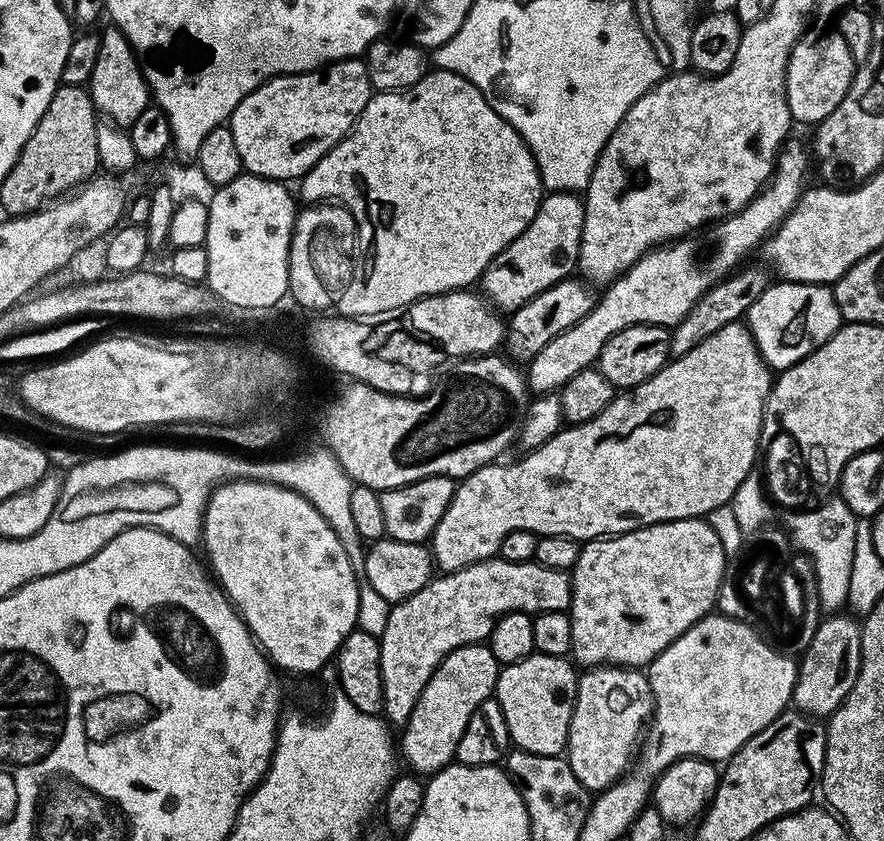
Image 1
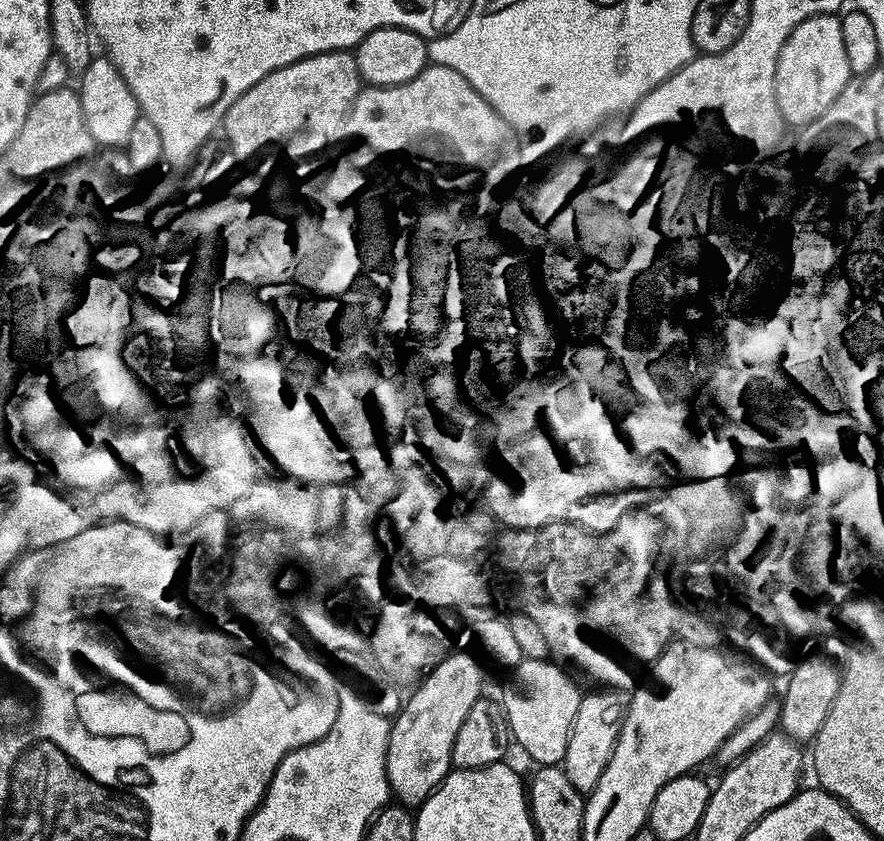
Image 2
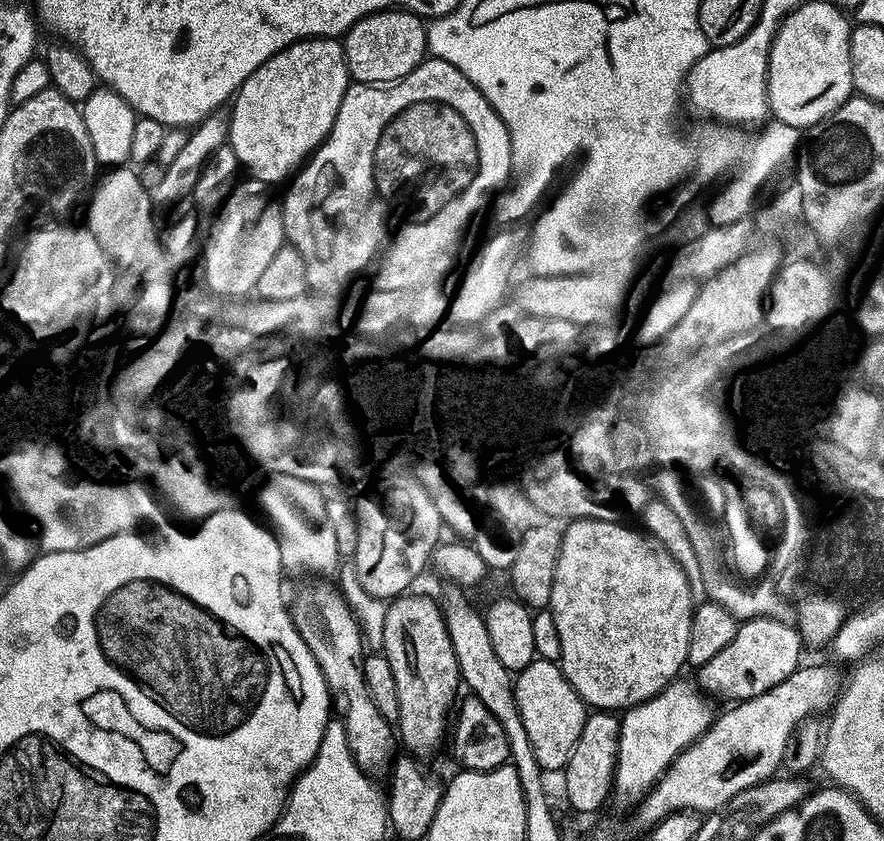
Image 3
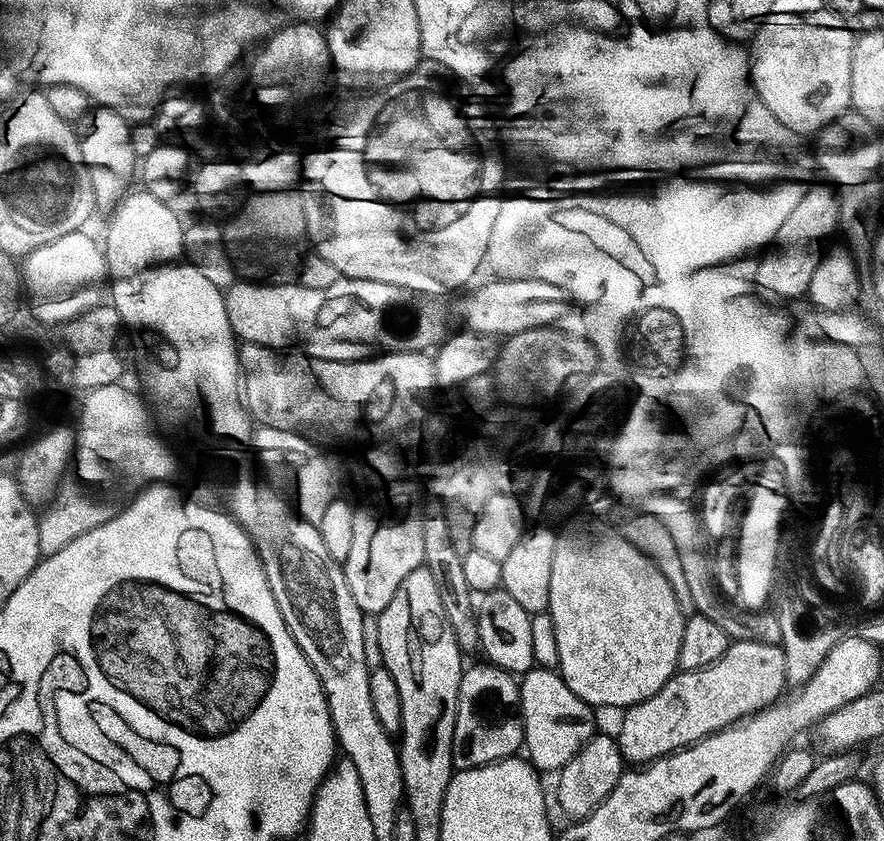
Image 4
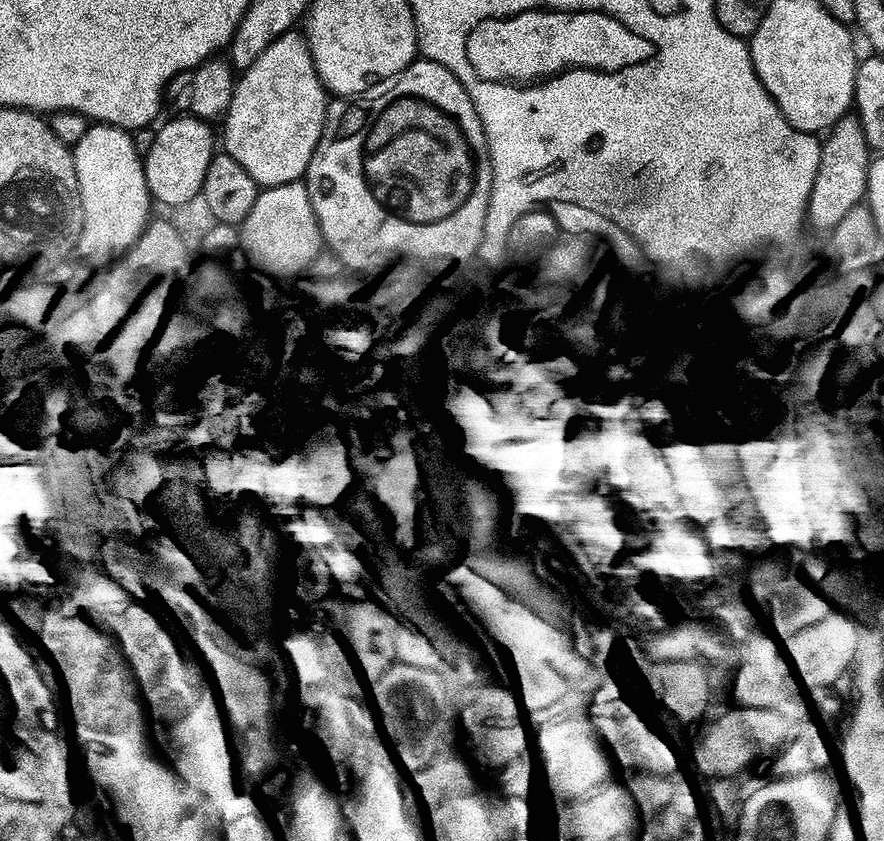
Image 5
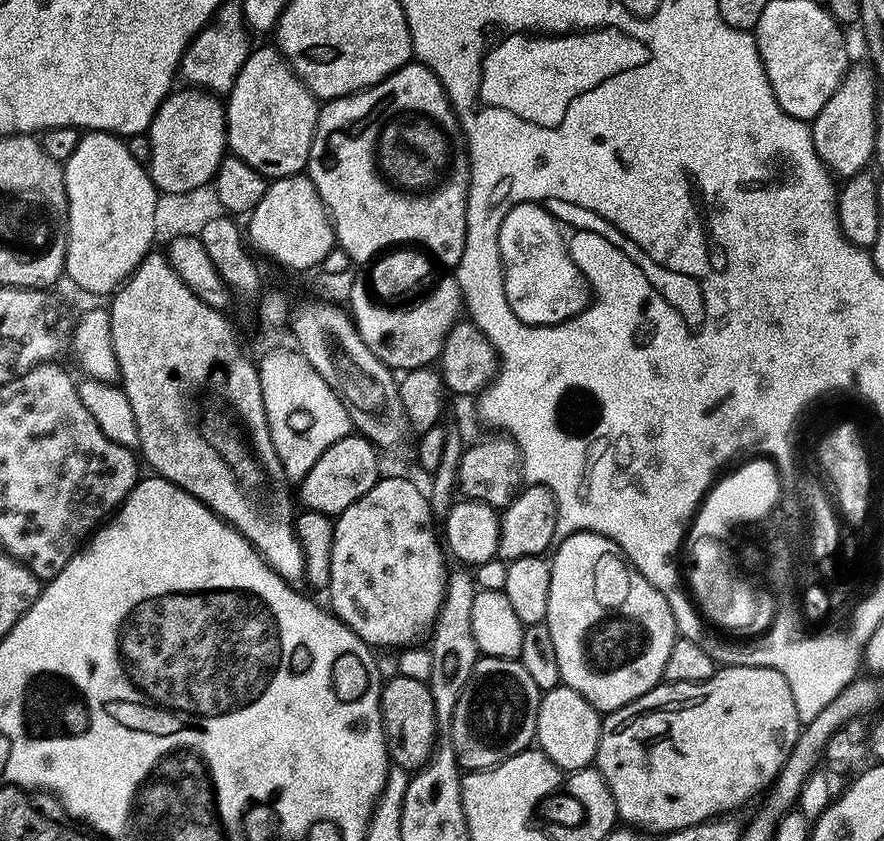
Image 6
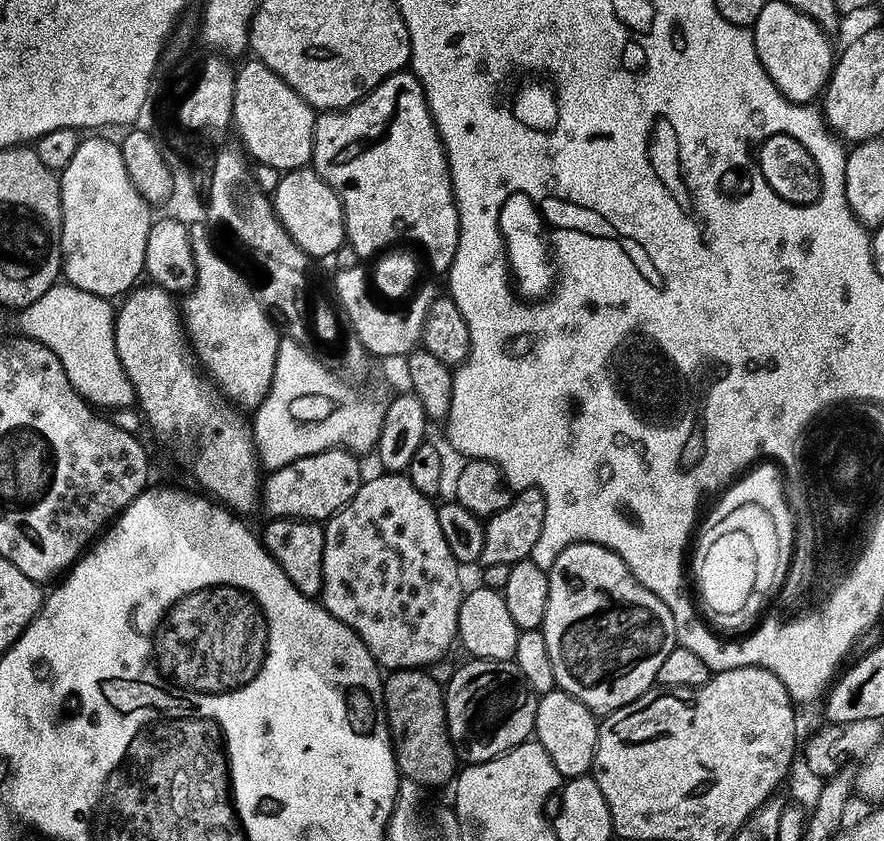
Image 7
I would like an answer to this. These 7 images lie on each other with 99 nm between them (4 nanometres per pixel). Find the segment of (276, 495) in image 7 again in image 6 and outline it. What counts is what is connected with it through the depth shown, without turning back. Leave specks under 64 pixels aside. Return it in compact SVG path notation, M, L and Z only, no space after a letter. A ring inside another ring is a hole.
M349 434L346 438L334 442L322 454L322 458L314 462L304 479L299 481L299 503L301 500L305 509L325 512L330 518L339 516L342 510L346 510L346 506L358 502L358 498L381 479L382 471L380 472L379 466L376 465L376 456L378 457L377 449L362 435Z

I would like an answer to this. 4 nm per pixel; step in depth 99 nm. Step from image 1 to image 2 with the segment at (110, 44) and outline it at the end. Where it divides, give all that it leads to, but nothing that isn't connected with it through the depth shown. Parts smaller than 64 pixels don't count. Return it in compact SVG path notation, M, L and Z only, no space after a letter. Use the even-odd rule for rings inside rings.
M100 54L87 62L83 69L84 77L80 80L78 91L82 102L82 114L86 118L86 130L90 130L92 139L104 150L120 150L130 138L130 130L142 113L130 86L122 78L120 71L107 55Z

